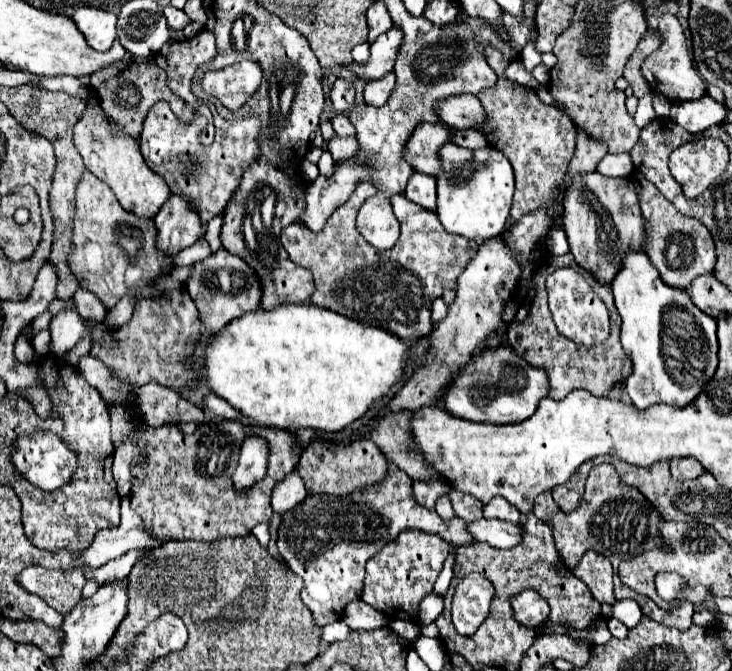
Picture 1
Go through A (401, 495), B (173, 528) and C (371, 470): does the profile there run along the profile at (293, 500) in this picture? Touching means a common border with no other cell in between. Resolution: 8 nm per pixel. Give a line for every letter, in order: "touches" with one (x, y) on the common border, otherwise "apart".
A: touches (296, 505)
B: touches (275, 486)
C: touches (302, 481)

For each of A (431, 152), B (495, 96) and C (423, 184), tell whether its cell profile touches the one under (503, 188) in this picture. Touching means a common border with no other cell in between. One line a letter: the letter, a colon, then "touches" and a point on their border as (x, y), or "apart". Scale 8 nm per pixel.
A: touches (441, 158)
B: touches (512, 174)
C: touches (436, 192)

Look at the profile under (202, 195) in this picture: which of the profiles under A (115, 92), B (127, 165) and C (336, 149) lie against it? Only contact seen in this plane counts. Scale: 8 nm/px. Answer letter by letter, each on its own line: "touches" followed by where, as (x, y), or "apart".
A: touches (146, 115)
B: touches (153, 169)
C: apart

